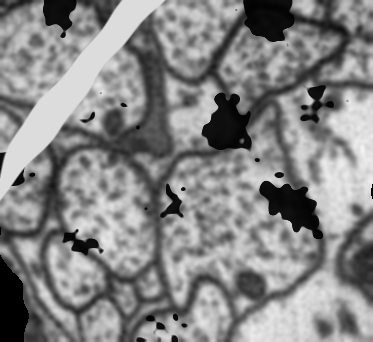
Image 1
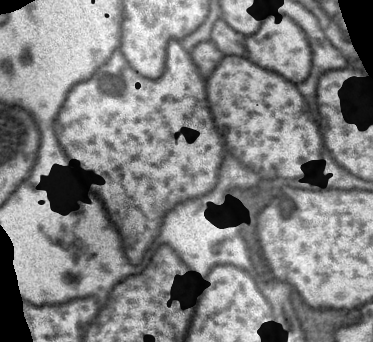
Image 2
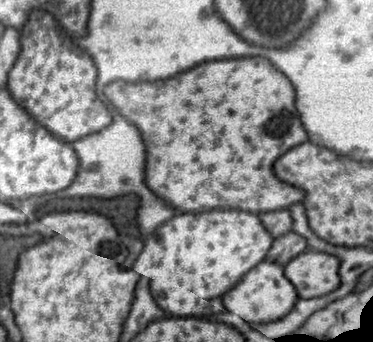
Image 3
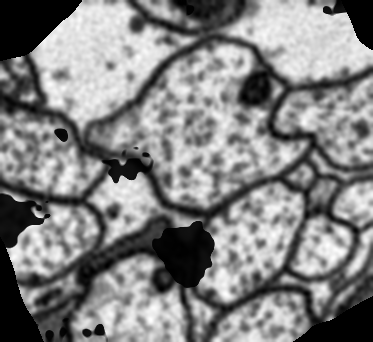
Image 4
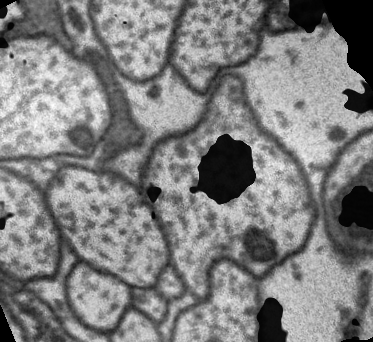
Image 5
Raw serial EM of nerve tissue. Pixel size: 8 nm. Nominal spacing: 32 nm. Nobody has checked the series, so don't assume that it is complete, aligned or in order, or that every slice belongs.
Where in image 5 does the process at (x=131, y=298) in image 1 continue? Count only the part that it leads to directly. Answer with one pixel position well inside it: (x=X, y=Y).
(x=148, y=302)

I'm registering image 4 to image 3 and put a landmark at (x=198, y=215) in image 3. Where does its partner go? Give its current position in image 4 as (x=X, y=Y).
(x=229, y=205)

